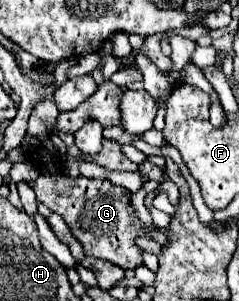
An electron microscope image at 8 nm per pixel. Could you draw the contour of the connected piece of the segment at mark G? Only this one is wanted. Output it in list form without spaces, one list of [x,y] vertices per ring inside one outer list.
[[[58,170],[54,174],[40,174],[36,180],[30,180],[28,186],[36,192],[38,202],[66,220],[88,256],[108,260],[124,270],[134,270],[142,264],[144,250],[136,244],[136,240],[152,238],[154,232],[160,232],[158,226],[146,226],[138,218],[132,206],[132,192],[112,184],[110,180],[90,180],[86,176],[72,178]]]

